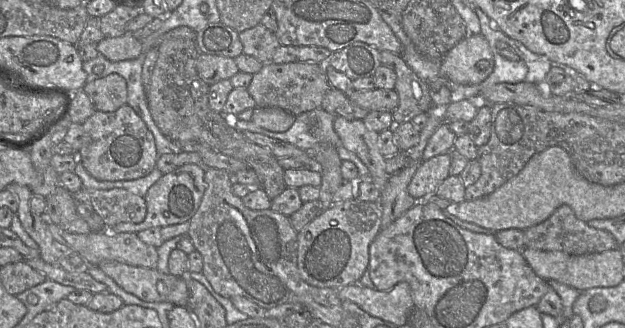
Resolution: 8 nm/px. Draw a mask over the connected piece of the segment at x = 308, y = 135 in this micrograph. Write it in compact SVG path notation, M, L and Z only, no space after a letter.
M319 108L319 109L313 109L311 111L304 112L304 113L301 113L301 114L297 115L293 125L290 127L290 129L288 129L285 132L271 132L271 131L268 131L268 130L266 130L264 128L263 128L263 130L265 130L267 132L270 132L270 138L274 138L274 139L277 139L277 140L281 140L281 141L293 144L296 147L298 147L298 148L300 148L302 150L305 150L305 151L310 149L310 148L313 148L318 143L331 143L337 149L337 152L338 152L341 160L348 160L348 161L351 161L353 164L355 164L355 166L358 169L360 180L362 180L362 181L371 181L371 174L370 174L370 171L369 171L368 167L361 161L361 159L357 155L355 155L354 153L349 152L343 146L339 136L334 131L333 121L334 121L334 116L333 115L331 115L328 112L326 112L325 110Z

